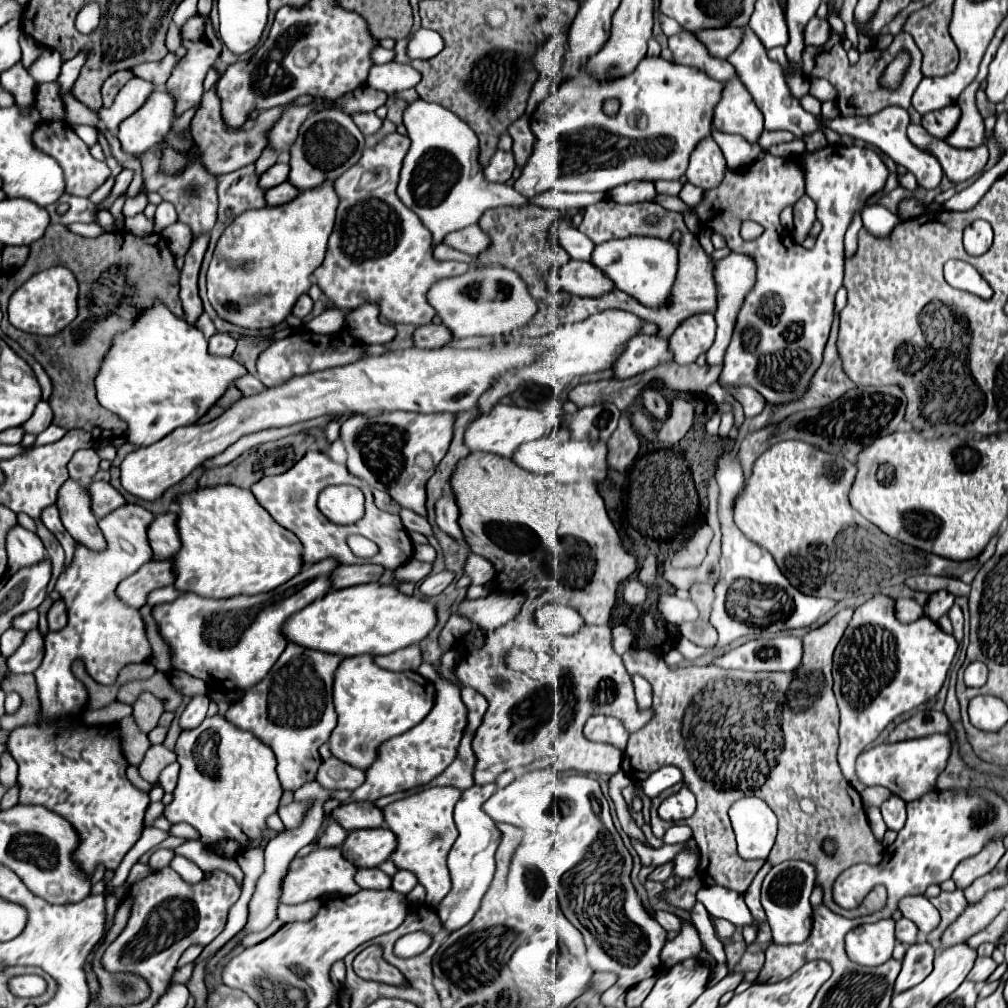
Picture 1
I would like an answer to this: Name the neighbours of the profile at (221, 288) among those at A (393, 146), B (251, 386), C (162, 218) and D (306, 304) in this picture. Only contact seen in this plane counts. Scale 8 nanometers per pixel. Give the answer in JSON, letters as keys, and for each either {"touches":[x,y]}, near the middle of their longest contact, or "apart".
{"A":{"touches":[332,229]},"B":"apart","C":"apart","D":{"touches":[296,300]}}

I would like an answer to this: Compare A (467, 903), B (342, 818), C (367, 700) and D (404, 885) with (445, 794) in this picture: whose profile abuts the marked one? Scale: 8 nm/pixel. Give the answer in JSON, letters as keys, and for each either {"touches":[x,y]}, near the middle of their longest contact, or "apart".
{"A":{"touches":[450,849]},"B":{"touches":[382,816]},"C":"apart","D":{"touches":[410,872]}}

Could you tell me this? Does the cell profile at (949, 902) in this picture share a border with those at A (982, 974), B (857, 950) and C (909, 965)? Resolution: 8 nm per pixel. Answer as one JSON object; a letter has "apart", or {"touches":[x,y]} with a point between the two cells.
{"A":"apart","B":"apart","C":{"touches":[931,943]}}

